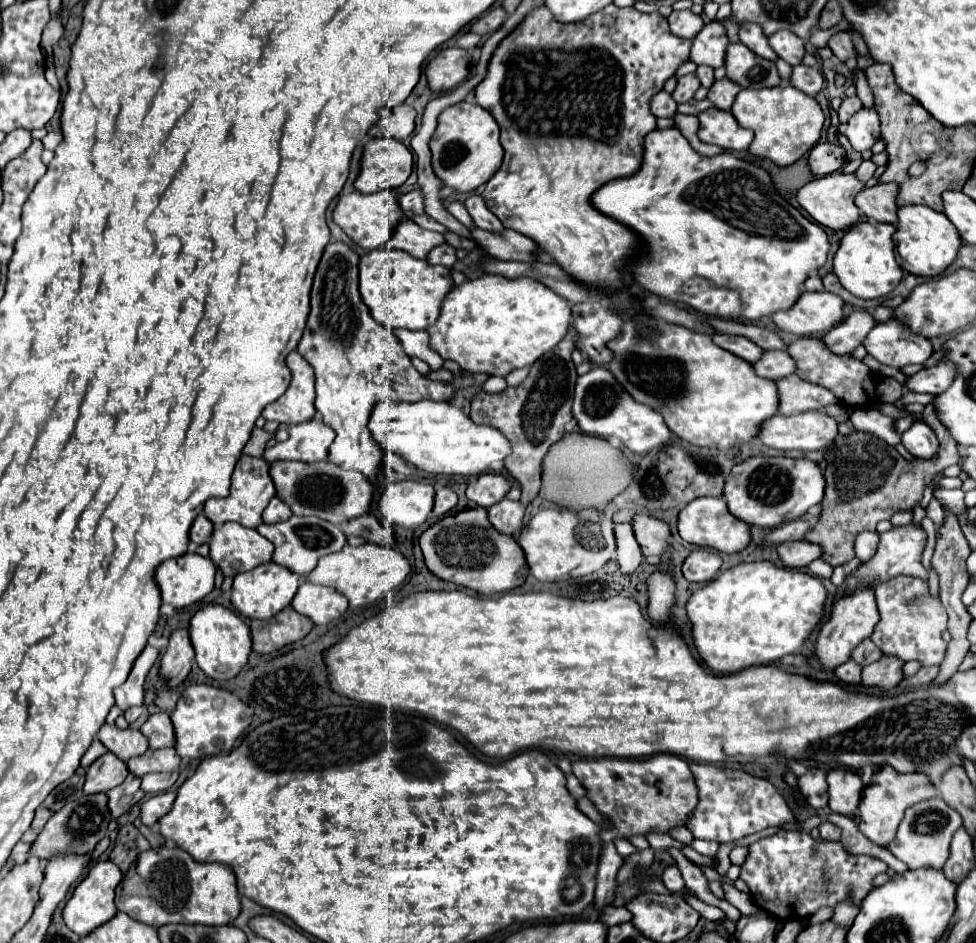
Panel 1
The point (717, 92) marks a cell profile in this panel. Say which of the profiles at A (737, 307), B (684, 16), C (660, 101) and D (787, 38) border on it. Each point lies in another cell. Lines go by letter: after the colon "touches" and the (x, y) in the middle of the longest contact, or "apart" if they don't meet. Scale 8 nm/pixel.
A: apart
B: apart
C: apart
D: apart

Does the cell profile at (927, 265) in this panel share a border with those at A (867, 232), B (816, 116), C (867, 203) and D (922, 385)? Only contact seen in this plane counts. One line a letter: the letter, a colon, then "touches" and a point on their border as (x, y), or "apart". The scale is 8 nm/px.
A: touches (895, 250)
B: apart
C: touches (897, 215)
D: apart

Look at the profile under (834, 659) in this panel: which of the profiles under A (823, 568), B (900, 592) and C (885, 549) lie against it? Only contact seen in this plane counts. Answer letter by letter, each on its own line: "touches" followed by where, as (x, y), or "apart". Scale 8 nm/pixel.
A: apart
B: touches (878, 612)
C: touches (854, 592)

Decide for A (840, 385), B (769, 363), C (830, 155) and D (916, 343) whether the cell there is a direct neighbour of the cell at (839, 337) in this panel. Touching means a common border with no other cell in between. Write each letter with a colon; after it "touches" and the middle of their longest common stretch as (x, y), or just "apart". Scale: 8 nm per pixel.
A: touches (830, 350)
B: apart
C: apart
D: touches (867, 333)

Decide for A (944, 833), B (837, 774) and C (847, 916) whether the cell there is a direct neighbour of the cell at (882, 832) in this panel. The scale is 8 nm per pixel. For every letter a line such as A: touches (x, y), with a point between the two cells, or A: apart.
A: touches (903, 816)
B: touches (859, 800)
C: apart

